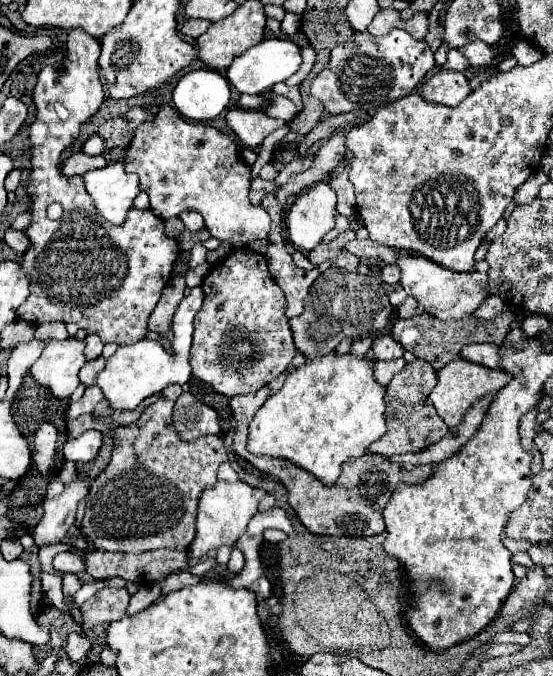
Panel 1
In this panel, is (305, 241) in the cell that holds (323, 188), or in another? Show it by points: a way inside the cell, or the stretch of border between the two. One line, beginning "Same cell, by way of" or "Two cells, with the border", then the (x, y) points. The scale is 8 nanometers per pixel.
Same cell, by way of (311, 215)

